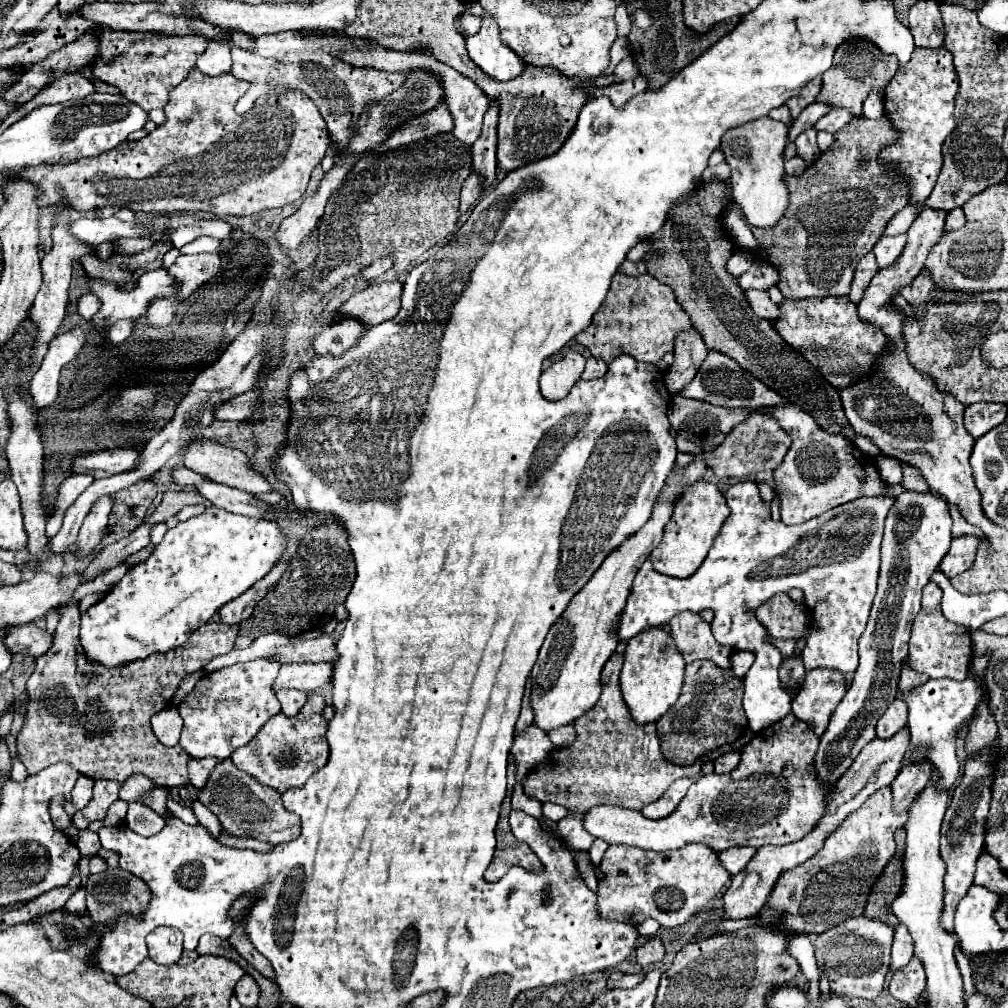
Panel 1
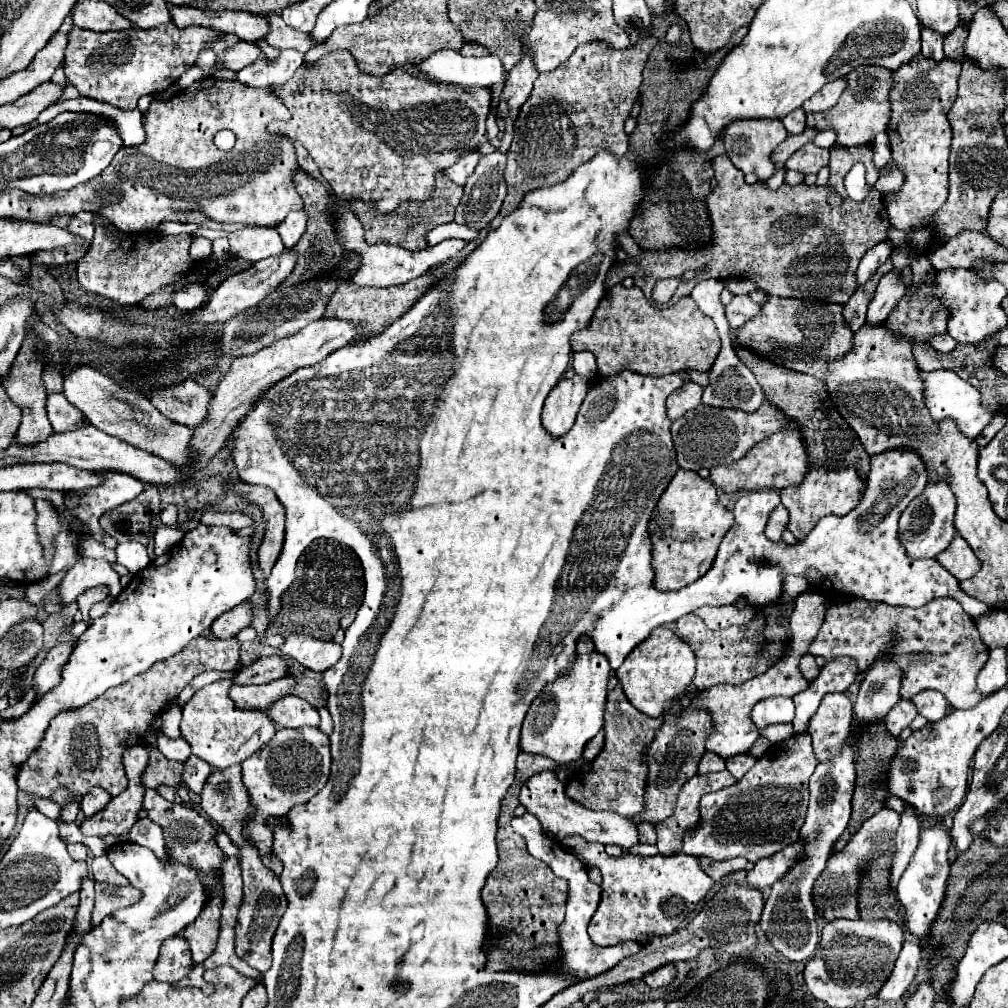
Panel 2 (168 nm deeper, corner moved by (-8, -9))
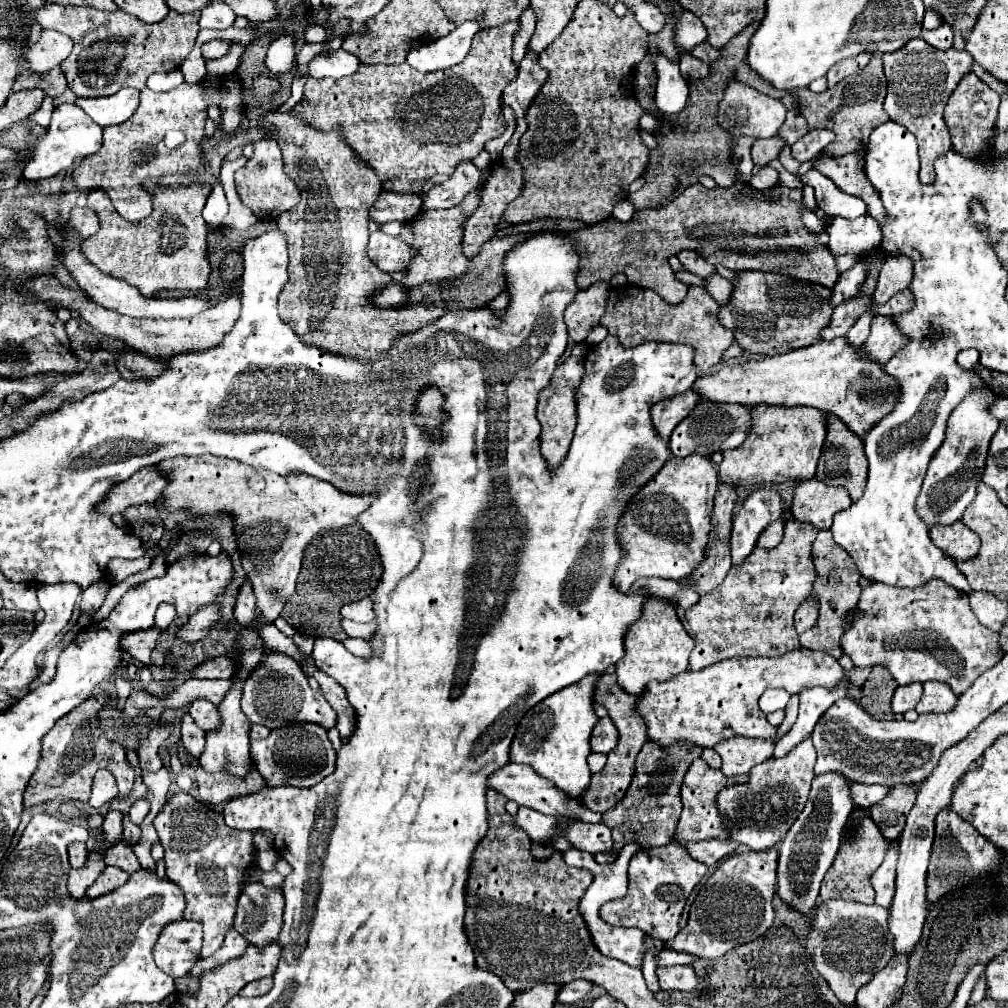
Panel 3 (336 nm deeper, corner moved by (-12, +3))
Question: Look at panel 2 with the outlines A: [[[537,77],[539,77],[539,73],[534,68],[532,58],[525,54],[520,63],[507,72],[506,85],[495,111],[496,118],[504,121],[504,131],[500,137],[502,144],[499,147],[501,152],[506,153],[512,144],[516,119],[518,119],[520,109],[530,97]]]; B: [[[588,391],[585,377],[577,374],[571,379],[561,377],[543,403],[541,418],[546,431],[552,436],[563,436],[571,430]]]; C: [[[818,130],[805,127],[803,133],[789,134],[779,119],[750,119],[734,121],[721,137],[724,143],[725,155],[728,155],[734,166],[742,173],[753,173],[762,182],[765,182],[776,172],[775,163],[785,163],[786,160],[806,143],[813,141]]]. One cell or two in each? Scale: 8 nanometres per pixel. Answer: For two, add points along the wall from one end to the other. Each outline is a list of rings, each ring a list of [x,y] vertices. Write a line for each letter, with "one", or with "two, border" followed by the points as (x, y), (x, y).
A: one
B: one
C: two, border (789, 134), (771, 152), (771, 159), (775, 162)

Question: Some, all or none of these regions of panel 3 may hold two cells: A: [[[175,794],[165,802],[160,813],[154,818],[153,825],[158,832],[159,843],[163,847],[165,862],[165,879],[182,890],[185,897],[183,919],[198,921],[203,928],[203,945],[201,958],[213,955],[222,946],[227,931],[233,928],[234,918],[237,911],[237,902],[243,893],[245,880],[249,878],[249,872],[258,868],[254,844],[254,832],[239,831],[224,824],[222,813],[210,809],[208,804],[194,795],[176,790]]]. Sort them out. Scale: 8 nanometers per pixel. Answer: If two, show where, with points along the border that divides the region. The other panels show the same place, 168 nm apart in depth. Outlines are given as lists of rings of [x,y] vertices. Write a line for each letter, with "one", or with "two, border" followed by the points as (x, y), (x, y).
A: one

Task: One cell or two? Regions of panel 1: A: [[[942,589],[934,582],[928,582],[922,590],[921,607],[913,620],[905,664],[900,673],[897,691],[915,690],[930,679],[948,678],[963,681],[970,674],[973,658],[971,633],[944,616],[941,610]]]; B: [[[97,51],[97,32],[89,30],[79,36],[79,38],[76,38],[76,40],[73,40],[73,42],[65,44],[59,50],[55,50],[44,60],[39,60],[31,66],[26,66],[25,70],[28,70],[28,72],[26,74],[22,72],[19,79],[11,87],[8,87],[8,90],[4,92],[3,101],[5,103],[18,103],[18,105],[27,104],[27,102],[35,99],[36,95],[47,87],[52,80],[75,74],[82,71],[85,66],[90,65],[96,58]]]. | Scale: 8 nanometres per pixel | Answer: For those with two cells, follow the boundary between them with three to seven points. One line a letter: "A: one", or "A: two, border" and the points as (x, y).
A: two, border (905, 664), (915, 671), (927, 674), (931, 678)
B: one

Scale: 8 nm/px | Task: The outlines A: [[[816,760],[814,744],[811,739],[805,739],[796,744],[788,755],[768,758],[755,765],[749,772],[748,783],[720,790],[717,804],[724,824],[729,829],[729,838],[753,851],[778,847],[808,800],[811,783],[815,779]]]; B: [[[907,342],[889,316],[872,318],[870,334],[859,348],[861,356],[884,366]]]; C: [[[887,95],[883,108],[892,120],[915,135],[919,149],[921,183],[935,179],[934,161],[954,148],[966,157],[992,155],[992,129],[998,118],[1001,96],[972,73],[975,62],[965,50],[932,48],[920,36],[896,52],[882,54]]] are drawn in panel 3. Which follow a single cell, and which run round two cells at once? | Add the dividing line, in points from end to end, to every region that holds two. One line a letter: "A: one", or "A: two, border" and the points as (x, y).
A: one
B: one
C: two, border (970, 72), (957, 83), (945, 102), (942, 111), (942, 118), (949, 132), (953, 147)

